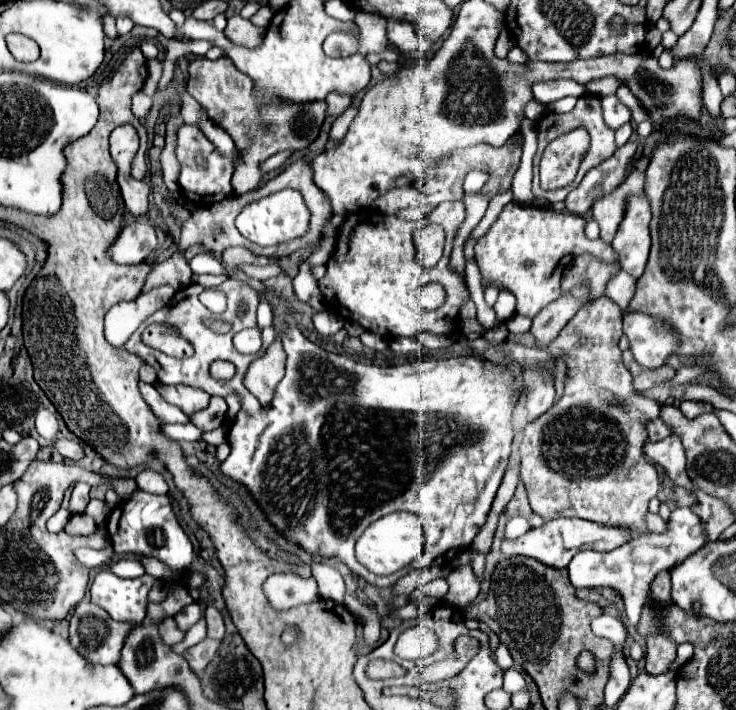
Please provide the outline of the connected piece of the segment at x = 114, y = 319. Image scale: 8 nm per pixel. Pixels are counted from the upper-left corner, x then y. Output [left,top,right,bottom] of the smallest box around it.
[106,286,174,346]

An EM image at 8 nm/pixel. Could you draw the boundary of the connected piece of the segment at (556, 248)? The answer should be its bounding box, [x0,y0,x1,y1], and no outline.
[476,202,618,318]

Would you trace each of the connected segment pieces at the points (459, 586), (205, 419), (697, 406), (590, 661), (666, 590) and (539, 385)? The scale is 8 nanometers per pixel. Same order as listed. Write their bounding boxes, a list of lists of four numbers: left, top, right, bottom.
[[444,564,480,610],[190,396,226,430],[680,400,714,418],[576,650,596,674],[650,572,670,602],[524,368,554,422]]

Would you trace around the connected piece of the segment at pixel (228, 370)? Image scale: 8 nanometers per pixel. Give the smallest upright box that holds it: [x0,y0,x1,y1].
[210,360,234,378]

